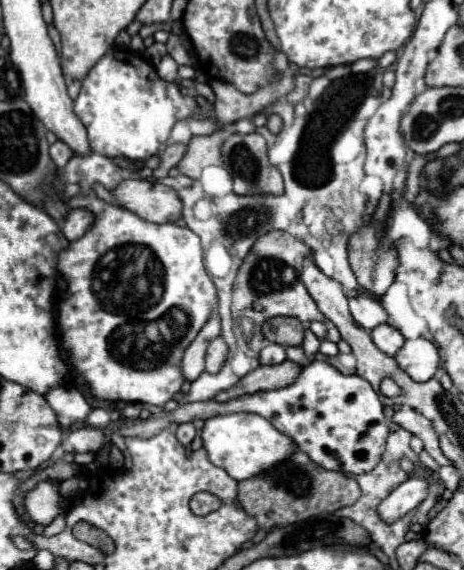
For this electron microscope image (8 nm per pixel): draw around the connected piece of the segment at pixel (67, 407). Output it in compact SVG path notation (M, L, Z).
M71 386L53 388L53 390L49 390L49 394L45 398L57 416L61 430L69 430L73 422L85 420L85 416L89 414L89 408L91 408L87 404L87 400L83 398L83 394Z

